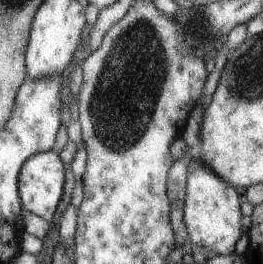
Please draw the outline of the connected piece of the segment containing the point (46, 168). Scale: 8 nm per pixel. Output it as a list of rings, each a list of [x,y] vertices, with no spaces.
[[[51,149],[27,159],[20,172],[20,197],[24,208],[50,223],[63,198],[65,163],[58,151]]]

